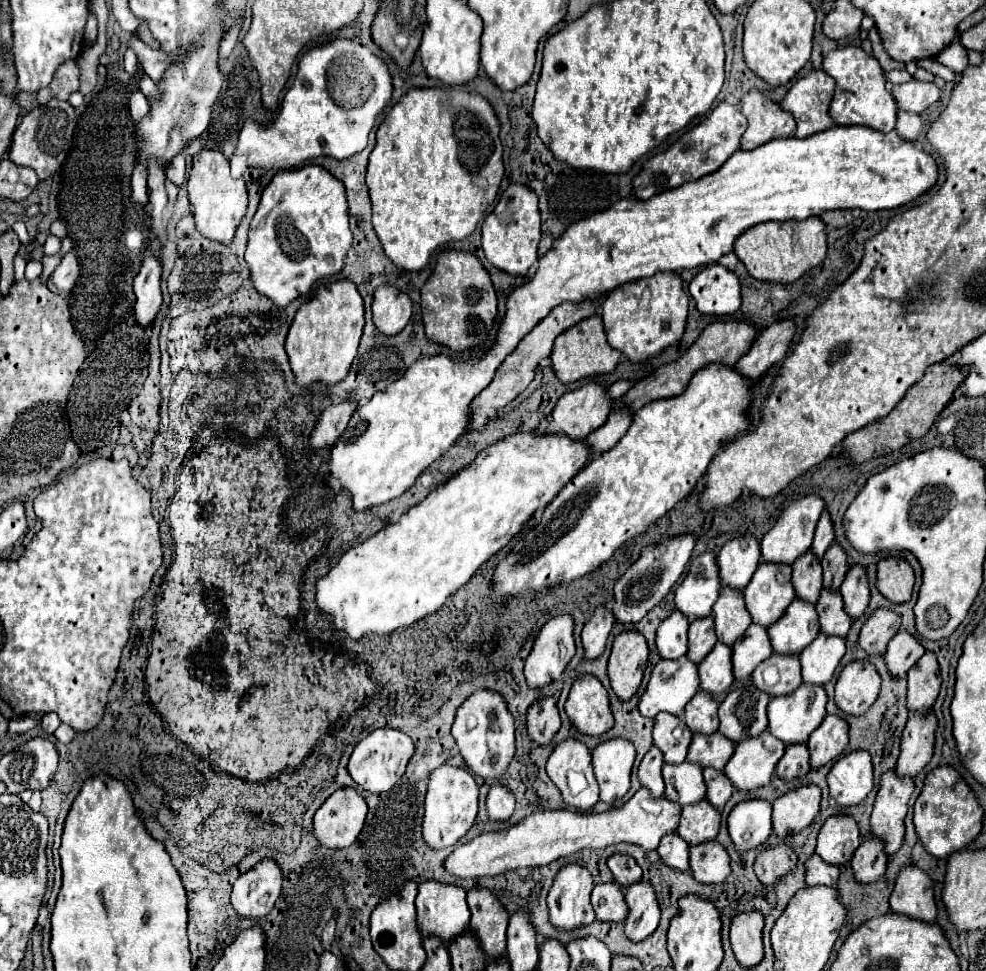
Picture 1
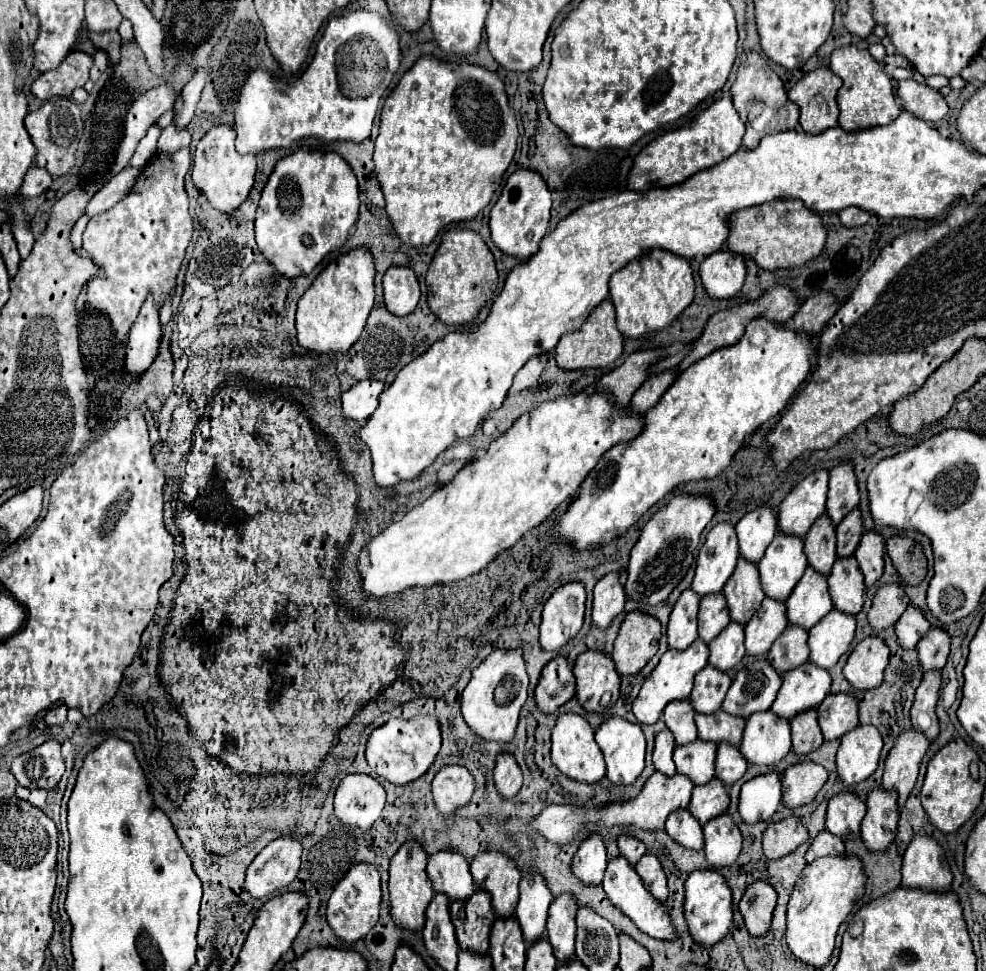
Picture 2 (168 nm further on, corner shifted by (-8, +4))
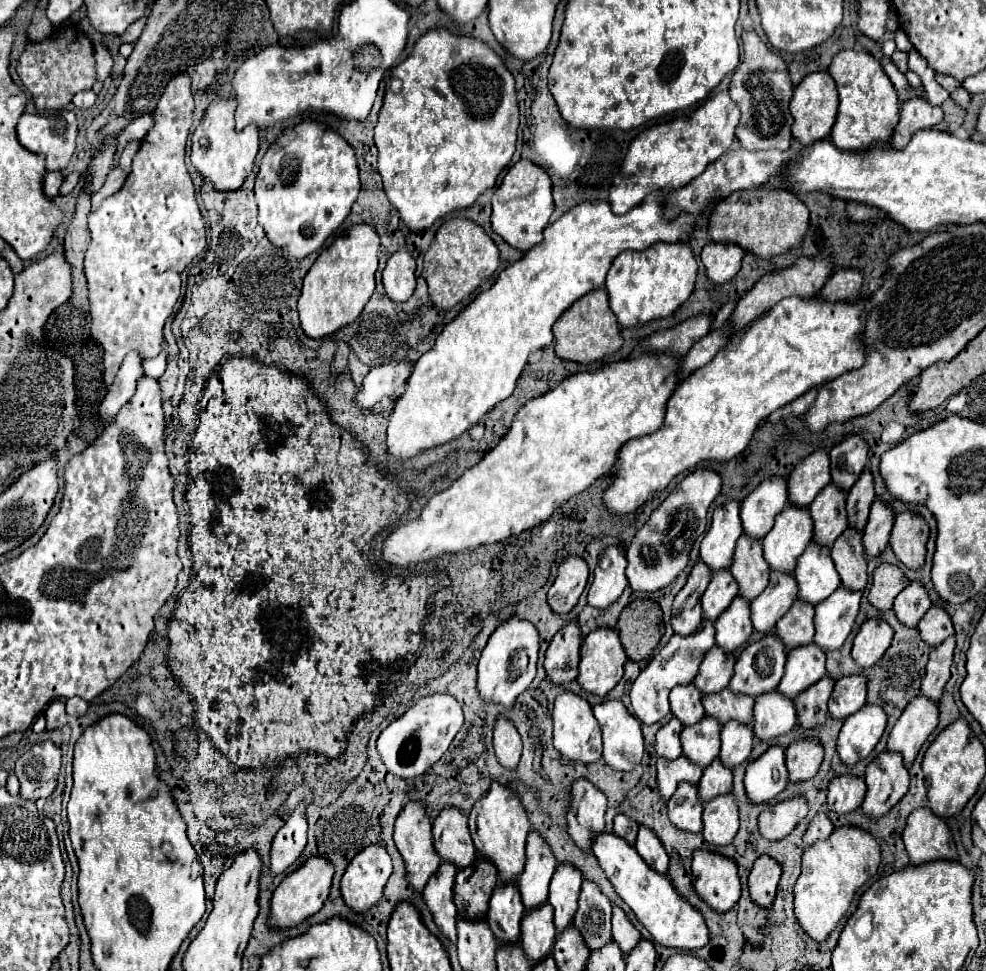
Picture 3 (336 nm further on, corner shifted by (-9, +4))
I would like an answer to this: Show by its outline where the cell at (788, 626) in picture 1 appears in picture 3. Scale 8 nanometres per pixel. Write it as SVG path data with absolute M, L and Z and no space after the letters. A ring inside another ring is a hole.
M814 540L806 546L804 554L800 554L794 576L800 588L798 598L812 606L828 598L828 594L840 586L840 576L830 558L830 548L826 550L824 546L818 546Z

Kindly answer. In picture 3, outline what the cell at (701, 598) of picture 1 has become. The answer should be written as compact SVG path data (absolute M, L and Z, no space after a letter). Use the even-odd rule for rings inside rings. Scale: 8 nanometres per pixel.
M738 500L726 502L714 510L710 530L700 546L700 558L710 566L710 570L722 570L732 564L734 546L742 532Z

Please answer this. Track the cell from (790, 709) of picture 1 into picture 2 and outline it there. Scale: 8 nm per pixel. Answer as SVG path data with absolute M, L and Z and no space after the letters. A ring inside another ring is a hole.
M807 662L805 666L795 668L793 672L787 672L783 676L783 684L771 710L781 718L791 720L803 712L817 710L827 698L829 688L829 672L819 670L817 666L811 666L811 662Z

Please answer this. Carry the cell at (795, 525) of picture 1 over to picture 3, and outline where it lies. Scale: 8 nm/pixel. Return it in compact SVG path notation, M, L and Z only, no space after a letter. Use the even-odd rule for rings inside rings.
M818 448L800 460L788 476L788 498L796 506L808 506L816 494L830 482L828 450Z

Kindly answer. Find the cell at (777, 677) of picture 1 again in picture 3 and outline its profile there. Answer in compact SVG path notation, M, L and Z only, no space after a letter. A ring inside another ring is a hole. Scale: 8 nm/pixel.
M794 600L792 608L780 618L776 624L776 634L778 638L784 640L788 650L810 644L814 638L814 606L802 600Z

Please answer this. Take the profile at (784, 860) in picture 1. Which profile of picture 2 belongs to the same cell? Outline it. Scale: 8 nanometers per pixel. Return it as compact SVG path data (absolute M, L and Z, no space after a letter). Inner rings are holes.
M787 818L767 826L763 834L763 854L767 860L779 860L795 852L807 840L807 830L799 818Z

